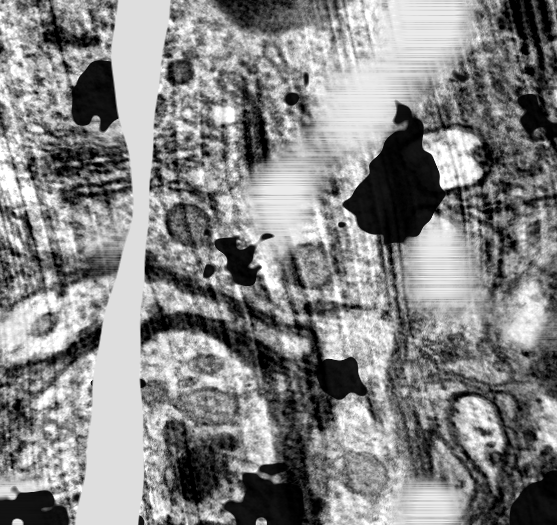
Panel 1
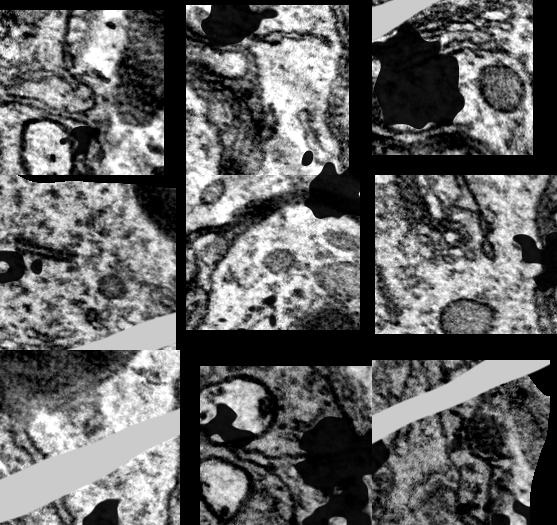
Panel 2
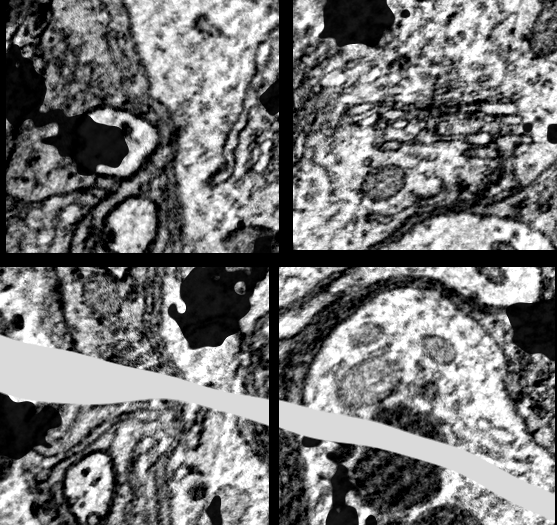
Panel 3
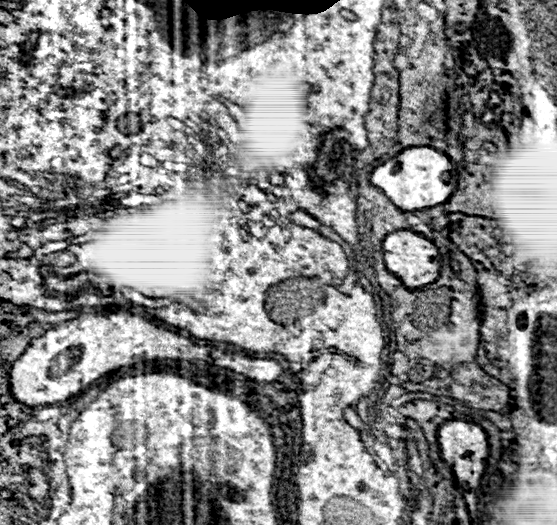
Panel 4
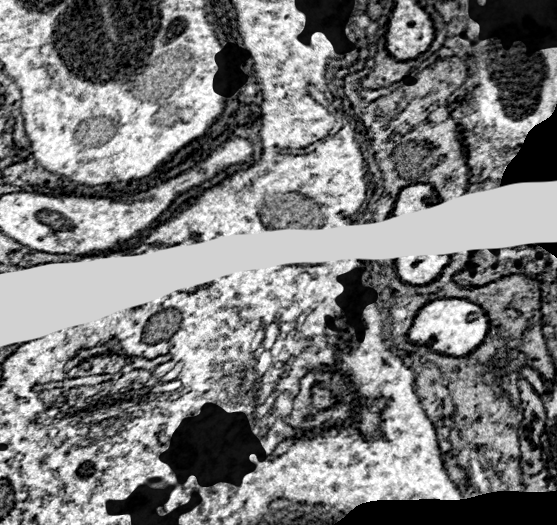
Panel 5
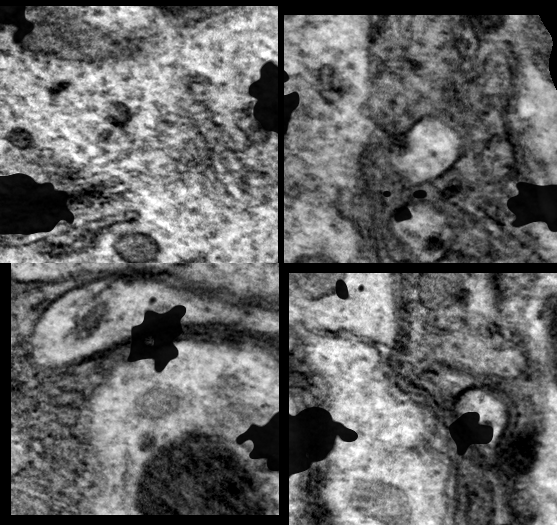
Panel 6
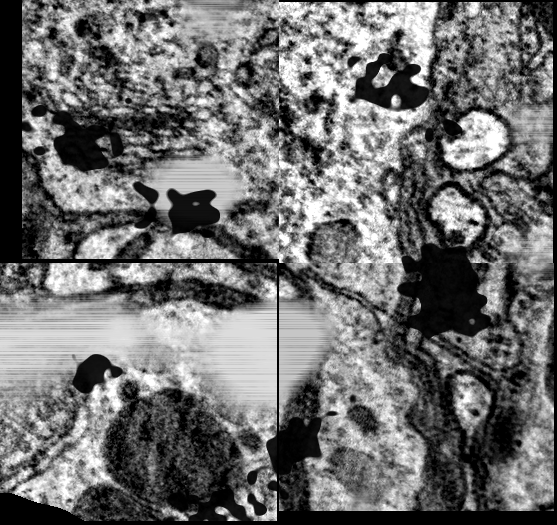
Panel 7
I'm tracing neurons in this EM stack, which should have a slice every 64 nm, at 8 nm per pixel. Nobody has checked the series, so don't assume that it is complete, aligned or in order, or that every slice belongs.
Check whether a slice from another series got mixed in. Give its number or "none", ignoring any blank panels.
none

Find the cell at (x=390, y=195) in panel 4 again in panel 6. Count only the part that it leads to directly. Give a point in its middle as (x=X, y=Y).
(x=430, y=148)

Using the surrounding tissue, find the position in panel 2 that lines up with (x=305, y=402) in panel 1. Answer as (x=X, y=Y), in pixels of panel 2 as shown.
(x=238, y=125)

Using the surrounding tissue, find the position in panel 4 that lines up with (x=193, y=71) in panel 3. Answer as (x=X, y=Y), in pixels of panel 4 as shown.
(x=311, y=126)

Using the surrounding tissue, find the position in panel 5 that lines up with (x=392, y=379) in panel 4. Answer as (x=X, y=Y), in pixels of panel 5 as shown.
(x=354, y=111)

